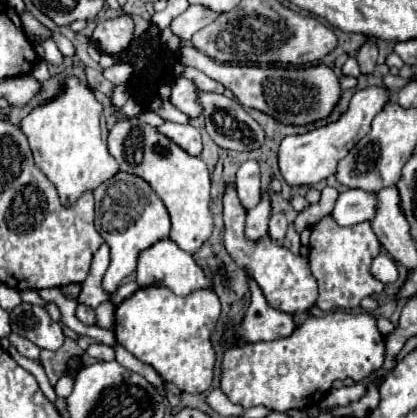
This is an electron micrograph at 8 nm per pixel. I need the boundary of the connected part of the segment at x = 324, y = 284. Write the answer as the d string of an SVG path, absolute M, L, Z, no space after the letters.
M328 215L328 217L320 219L318 225L312 225L312 235L310 235L308 249L310 249L310 253L308 253L310 269L312 269L312 275L318 281L318 287L320 287L320 297L316 301L318 309L322 309L322 311L334 311L336 307L340 307L340 309L354 309L354 307L360 305L360 301L364 297L380 293L384 289L384 283L374 279L374 275L370 273L372 259L380 253L380 241L376 239L376 235L374 235L374 231L372 231L368 221L352 225L352 227L340 227L332 219L332 215Z

